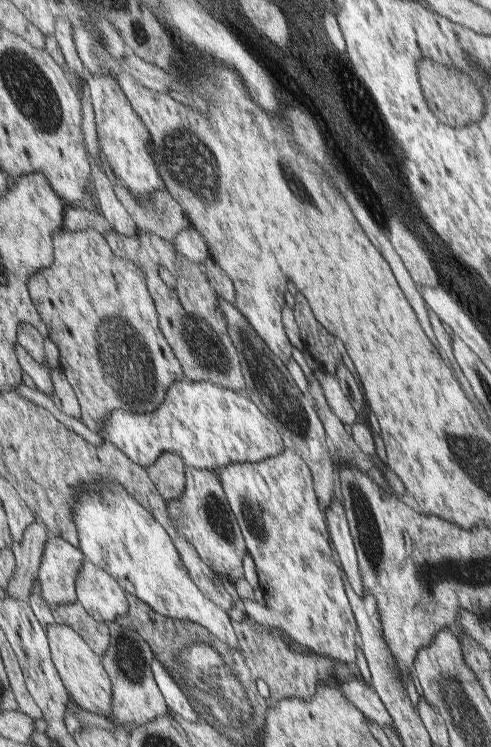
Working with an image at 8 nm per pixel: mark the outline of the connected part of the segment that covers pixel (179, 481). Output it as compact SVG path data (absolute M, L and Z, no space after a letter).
M173 452L162 453L157 461L148 466L148 474L154 480L158 492L169 503L178 500L186 486L186 468L183 460Z

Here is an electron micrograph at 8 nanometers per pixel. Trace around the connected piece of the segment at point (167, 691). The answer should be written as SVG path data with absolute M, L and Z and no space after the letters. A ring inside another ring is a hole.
M154 658L154 680L158 684L162 696L166 701L167 707L171 712L174 712L175 715L180 715L188 722L196 722L198 716L196 716L196 710L192 708L189 698L184 696L182 692L181 685L176 680L174 680L174 675L168 670L168 668L163 666L163 662L156 660ZM178 682L178 684L176 684Z

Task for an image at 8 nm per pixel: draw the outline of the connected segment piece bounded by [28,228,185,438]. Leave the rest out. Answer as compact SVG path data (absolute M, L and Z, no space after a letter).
M96 228L72 232L63 229L54 246L54 266L40 270L28 282L36 310L46 320L50 339L62 350L62 368L67 373L83 406L82 421L92 432L106 437L106 426L116 410L150 414L158 410L174 382L184 380L184 372L158 325L154 298L146 272L126 258L122 260Z

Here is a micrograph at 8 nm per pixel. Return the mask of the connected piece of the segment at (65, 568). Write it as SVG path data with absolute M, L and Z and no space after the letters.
M56 535L52 536L46 546L39 576L46 603L54 608L79 601L78 576L86 562L88 558L80 546Z

